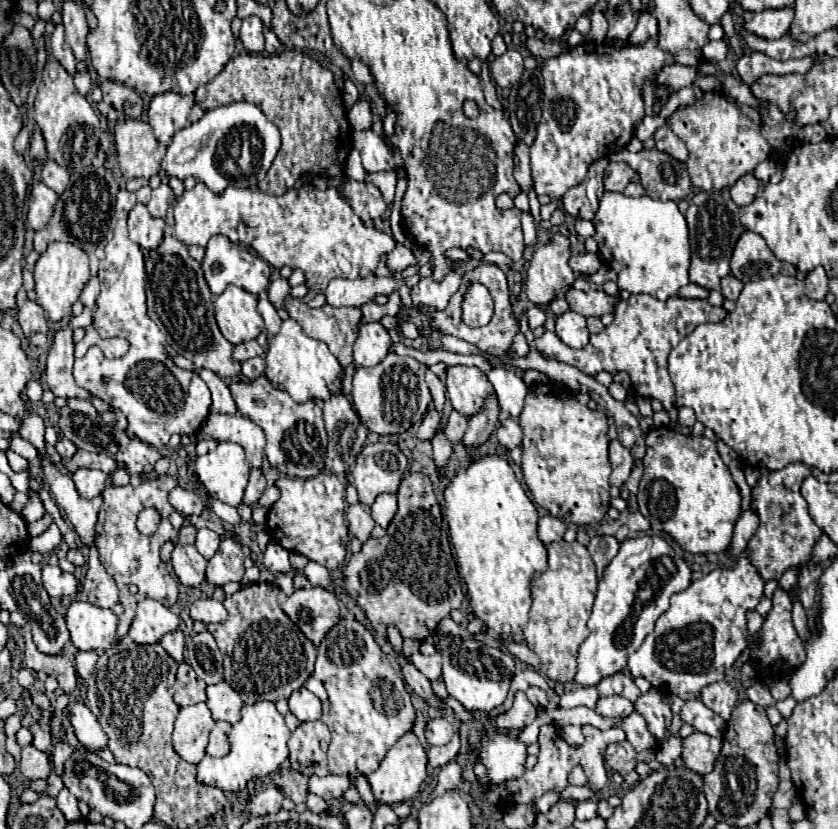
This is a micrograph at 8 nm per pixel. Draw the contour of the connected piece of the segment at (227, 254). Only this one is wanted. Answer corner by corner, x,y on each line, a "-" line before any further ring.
215,235
209,245
207,245
207,253
203,259
203,271
205,271
205,279
211,287
213,295
221,295
223,289
227,285
237,285
243,287
245,291
249,291
256,296
261,296
261,293
267,291
269,285
269,265
259,257
259,255
251,255
245,247
239,247
235,243
231,243
227,237
223,235

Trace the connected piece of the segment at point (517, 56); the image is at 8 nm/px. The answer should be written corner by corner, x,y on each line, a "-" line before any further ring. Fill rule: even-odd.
511,47
505,55
497,57
491,63
491,77
499,87
513,87
523,75
523,57
521,53

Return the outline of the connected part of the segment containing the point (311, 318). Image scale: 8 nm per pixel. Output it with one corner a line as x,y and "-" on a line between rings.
291,295
285,297
285,309
287,309
289,317
295,319
303,327
305,335
327,343
329,351
341,363
341,369
347,371
347,367
353,363
353,343
357,339
357,329
361,325
361,309
359,307
331,307
327,303
323,307
313,309
303,299
295,299

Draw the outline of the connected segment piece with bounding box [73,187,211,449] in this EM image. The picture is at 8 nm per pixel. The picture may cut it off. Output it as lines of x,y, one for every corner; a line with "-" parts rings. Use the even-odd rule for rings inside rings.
121,187
113,208
117,227
113,239
105,247
105,259
99,261
101,295
93,313
93,325
99,331
99,337
123,337
129,341
129,351
119,359
107,359
99,347
89,347
81,359
75,359
73,377
77,385
125,413
129,421
127,433
139,437
143,443
163,449
173,433
193,435
199,431
211,409
211,393
199,375
177,367
169,359
163,333
147,315
143,253
139,245
131,243
127,237
127,213
135,203
135,193
-
105,375
111,377
109,383
101,383
101,377

